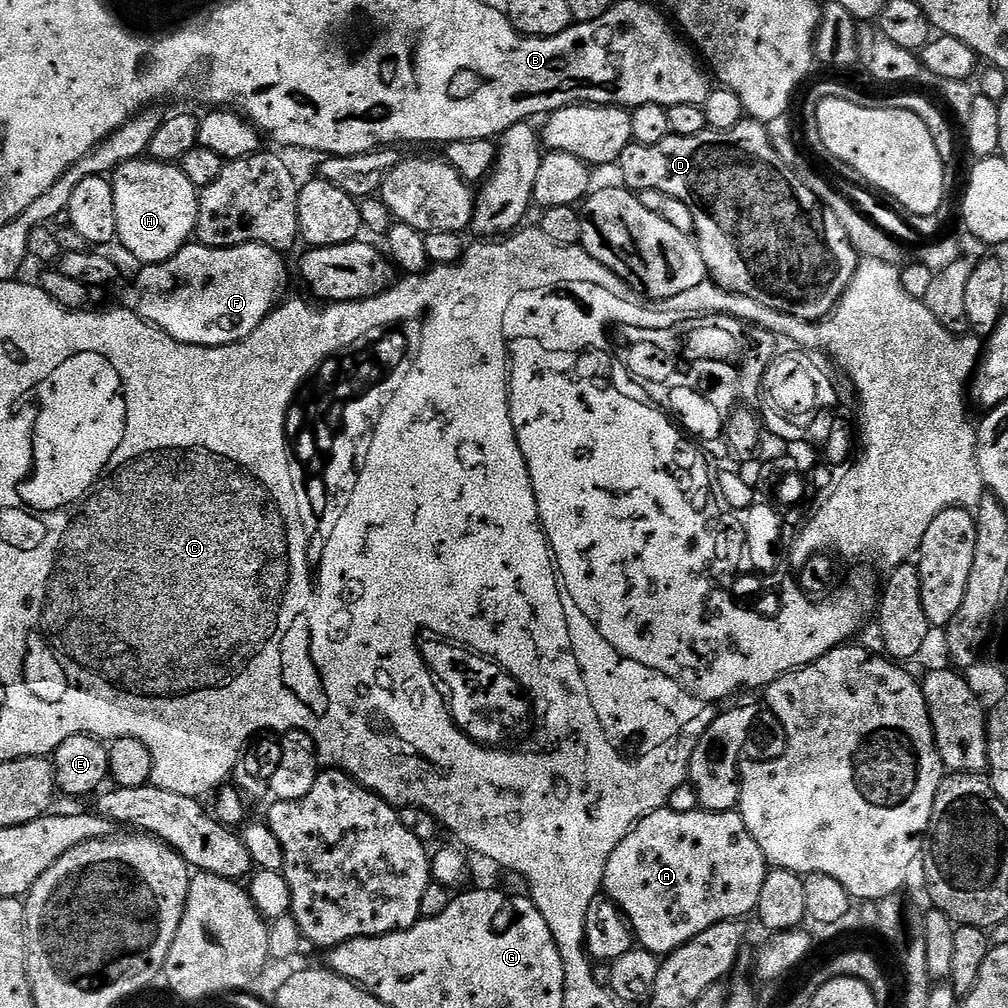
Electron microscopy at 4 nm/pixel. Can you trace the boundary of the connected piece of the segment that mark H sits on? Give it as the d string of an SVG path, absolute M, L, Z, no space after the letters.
M137 158L126 162L122 167L111 173L112 189L114 190L114 211L118 214L118 230L116 235L119 243L124 243L124 248L133 256L134 259L140 260L141 265L158 264L166 262L172 255L178 254L180 250L193 239L196 230L196 219L198 218L198 210L200 209L200 197L198 189L192 185L190 178L186 178L186 174L175 163L164 163L162 161L153 160L151 158Z

